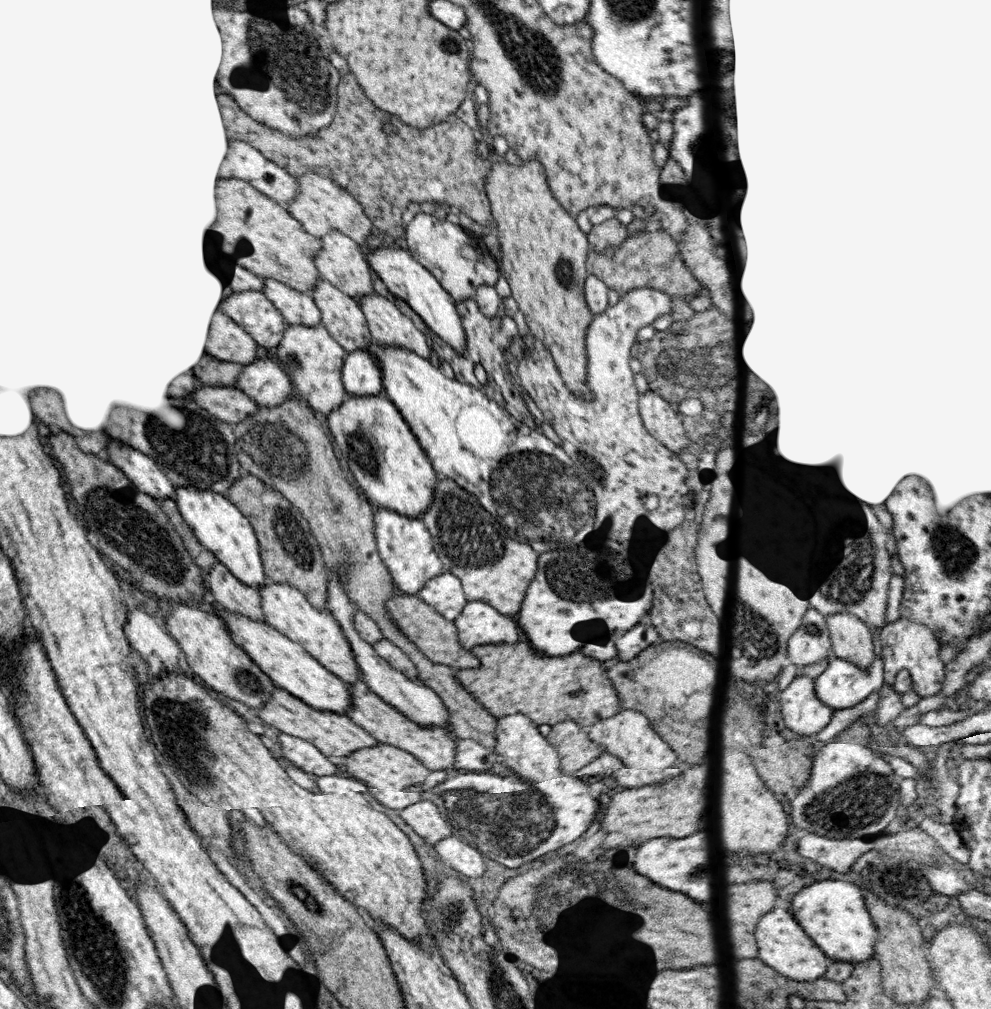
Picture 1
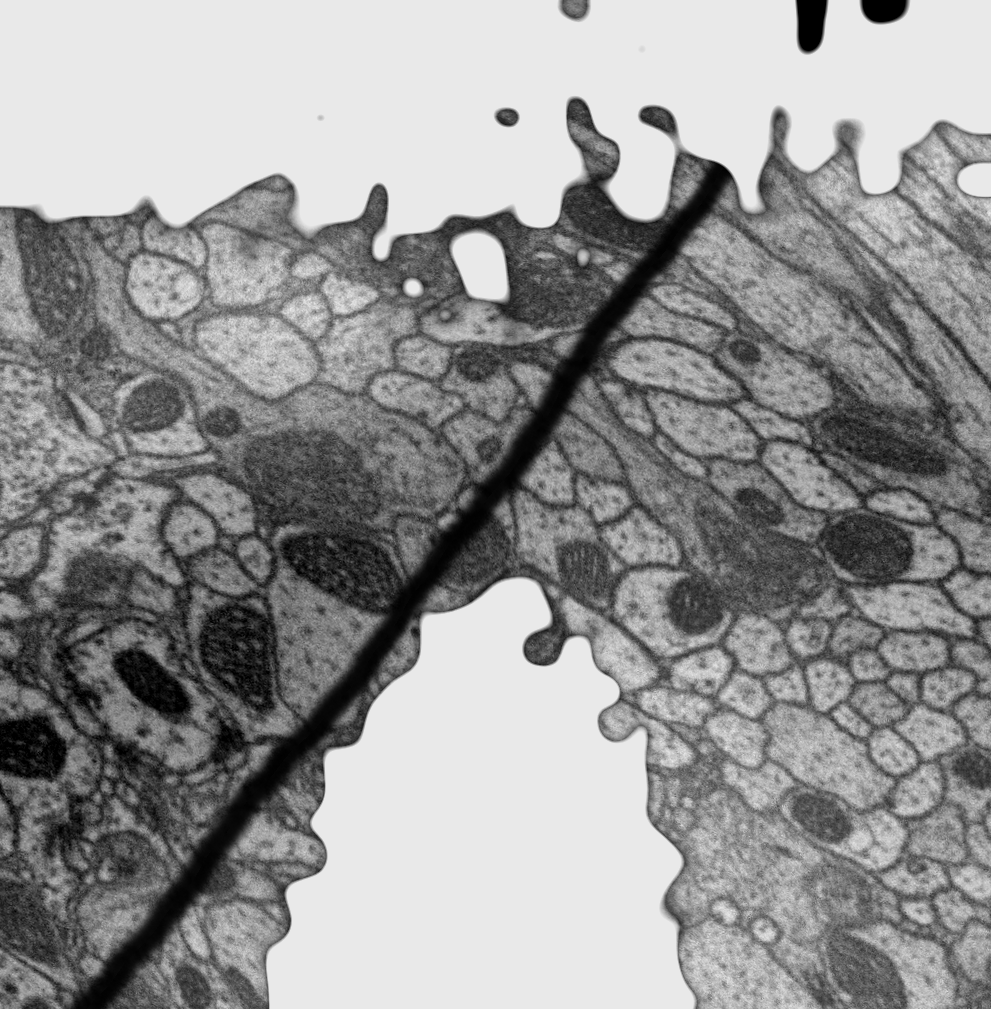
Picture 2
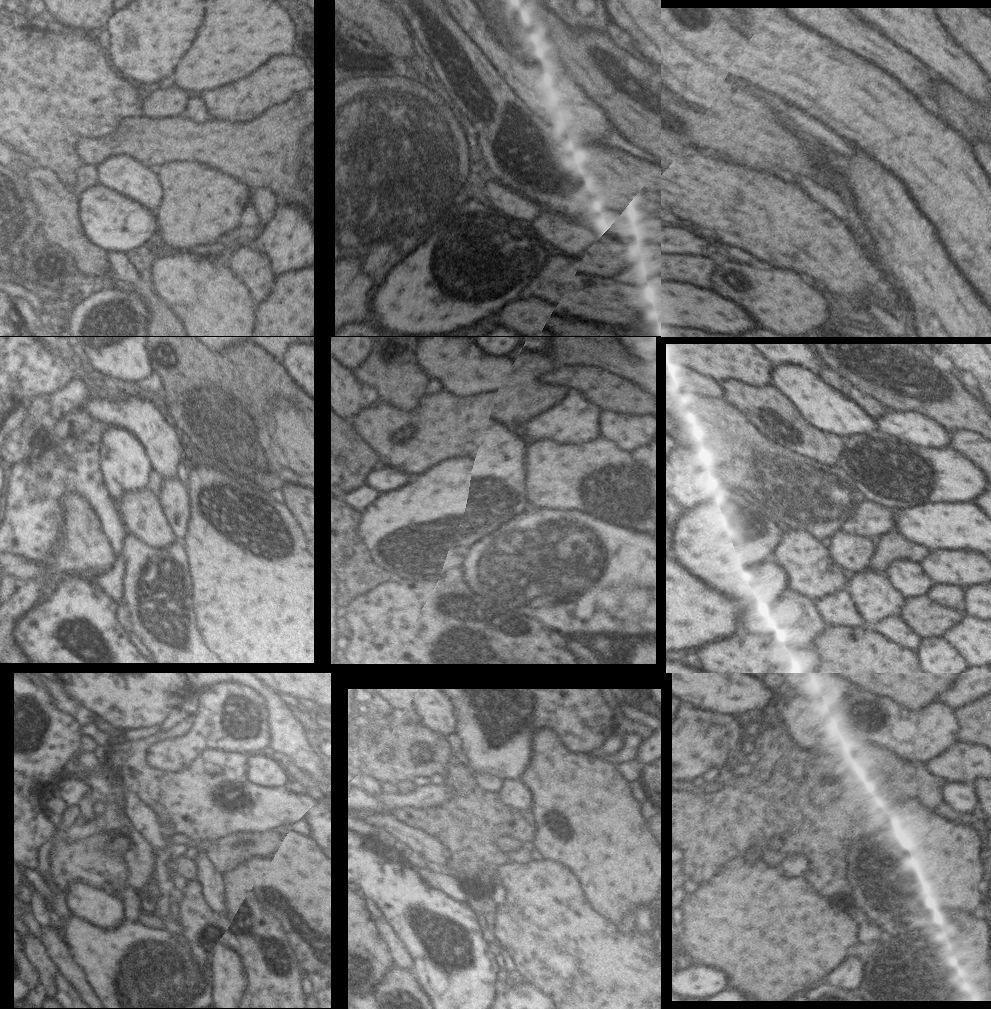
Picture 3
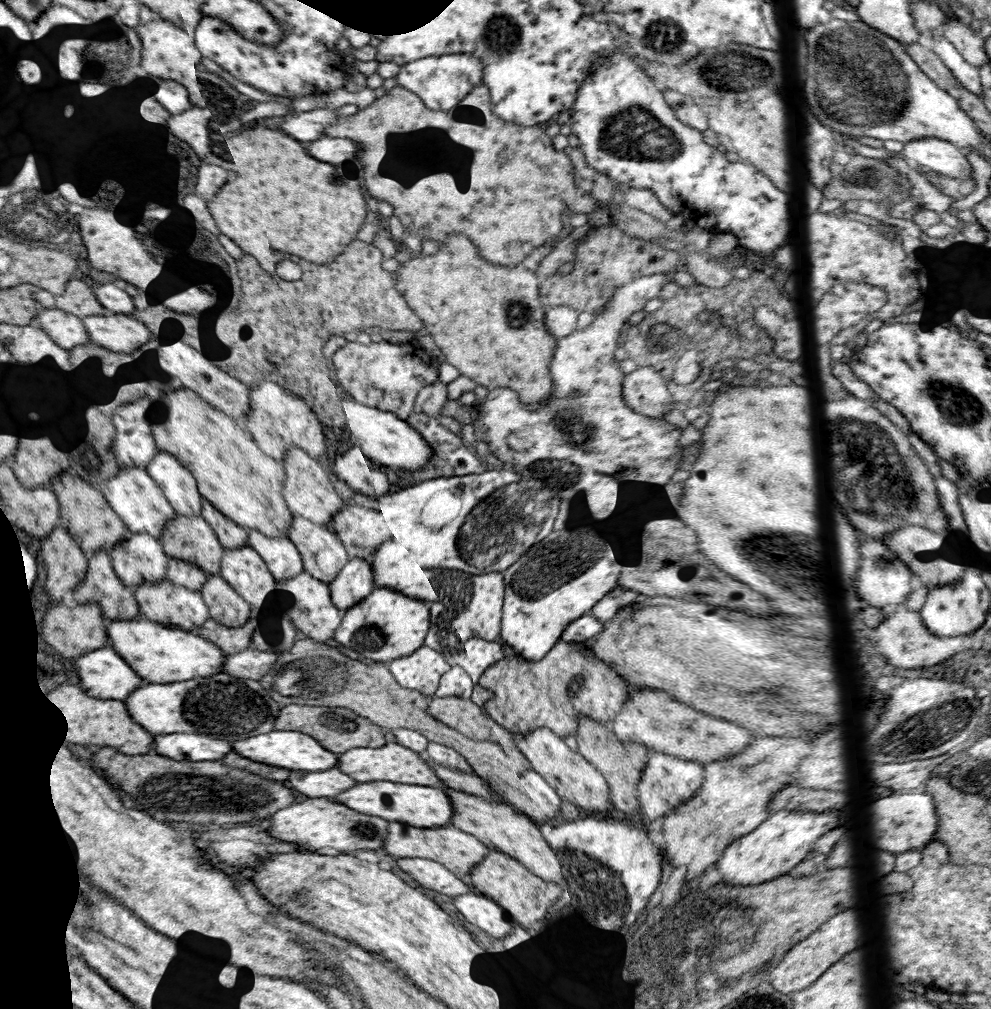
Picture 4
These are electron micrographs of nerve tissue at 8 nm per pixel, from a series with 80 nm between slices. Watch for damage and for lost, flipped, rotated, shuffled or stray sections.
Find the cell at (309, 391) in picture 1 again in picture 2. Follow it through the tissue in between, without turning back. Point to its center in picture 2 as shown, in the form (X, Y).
(757, 646)

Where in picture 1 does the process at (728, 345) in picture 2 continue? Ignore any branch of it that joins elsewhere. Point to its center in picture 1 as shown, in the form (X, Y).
(225, 666)

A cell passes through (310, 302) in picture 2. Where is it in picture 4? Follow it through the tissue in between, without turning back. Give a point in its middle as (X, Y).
(820, 801)

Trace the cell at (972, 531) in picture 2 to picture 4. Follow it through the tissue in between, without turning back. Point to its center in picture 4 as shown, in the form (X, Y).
(87, 721)

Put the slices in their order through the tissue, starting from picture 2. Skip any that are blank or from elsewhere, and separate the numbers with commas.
2, 3, 4, 1

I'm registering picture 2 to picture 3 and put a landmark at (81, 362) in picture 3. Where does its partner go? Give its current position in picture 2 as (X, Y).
(131, 445)

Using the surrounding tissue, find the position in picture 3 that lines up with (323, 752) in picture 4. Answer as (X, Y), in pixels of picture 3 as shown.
(795, 394)

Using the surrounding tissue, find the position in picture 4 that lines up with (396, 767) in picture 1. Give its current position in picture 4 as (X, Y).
(507, 876)

